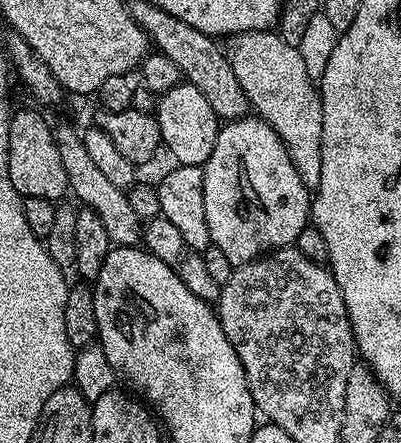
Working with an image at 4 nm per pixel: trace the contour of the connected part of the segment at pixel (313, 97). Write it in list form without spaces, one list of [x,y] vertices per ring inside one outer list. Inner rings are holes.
[[[274,29],[240,33],[233,36],[229,43],[230,47],[225,48],[226,60],[232,65],[232,73],[236,73],[236,81],[240,81],[240,89],[244,89],[251,108],[281,137],[283,145],[290,150],[292,163],[296,165],[296,171],[300,173],[306,186],[311,189],[317,188],[320,181],[320,149],[324,137],[322,92],[315,80],[308,75],[308,69],[305,68],[304,59],[298,48],[288,45]]]

